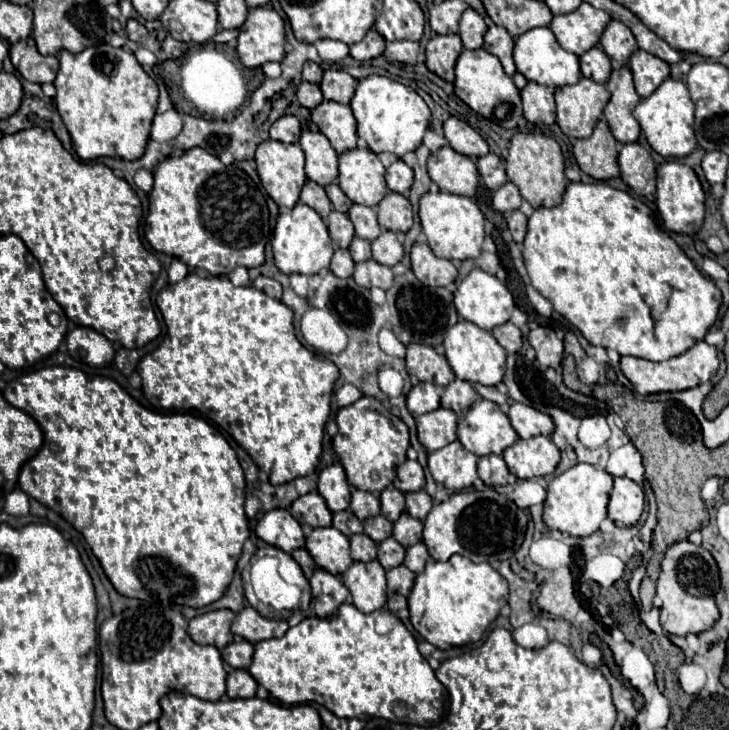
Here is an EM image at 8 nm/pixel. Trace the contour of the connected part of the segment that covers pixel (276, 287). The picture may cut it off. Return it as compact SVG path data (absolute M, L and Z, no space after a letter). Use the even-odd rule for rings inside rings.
M257 276L255 280L253 280L253 286L257 288L257 290L261 290L261 292L265 292L267 296L271 296L271 298L281 298L281 294L283 294L283 288L281 288L281 284L277 282L277 280L273 280L273 278L267 278L267 276Z

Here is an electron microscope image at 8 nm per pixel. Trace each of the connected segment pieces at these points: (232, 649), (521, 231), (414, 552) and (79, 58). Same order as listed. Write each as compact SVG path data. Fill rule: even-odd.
M237 638L231 644L227 644L227 648L221 650L221 656L233 668L249 668L253 660L253 644Z
M513 210L507 214L507 226L513 234L513 240L521 244L527 234L527 216L521 210Z
M419 542L419 544L411 546L411 548L407 548L407 554L405 554L405 562L403 562L403 564L405 564L411 572L419 574L419 572L423 572L423 568L425 568L427 556L429 556L429 554L427 554L425 544Z
M101 44L85 48L79 54L61 50L59 62L55 104L71 134L77 156L81 160L97 160L103 156L121 156L125 160L141 158L149 142L159 90L135 54L125 48Z

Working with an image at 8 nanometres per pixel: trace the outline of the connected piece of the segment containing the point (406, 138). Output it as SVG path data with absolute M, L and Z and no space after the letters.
M369 76L359 80L357 92L351 100L351 110L357 118L357 134L367 142L369 150L375 154L391 152L399 158L421 146L423 134L431 120L429 106L415 90L385 76Z

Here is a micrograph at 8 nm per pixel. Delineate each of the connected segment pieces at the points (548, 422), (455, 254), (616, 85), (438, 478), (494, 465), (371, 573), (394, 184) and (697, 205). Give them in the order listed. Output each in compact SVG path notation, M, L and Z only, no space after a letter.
M513 402L511 410L509 410L509 418L511 424L515 428L515 432L521 438L533 438L533 436L551 436L555 430L553 418L535 410L533 406L521 404L521 402Z
M427 192L421 196L419 202L419 218L429 248L433 250L435 256L447 260L467 260L467 258L477 258L481 254L481 246L485 240L485 230L483 230L485 218L473 200L447 192Z
M627 66L615 70L605 84L611 92L611 100L603 110L603 116L619 142L637 142L641 134L639 122L633 118L633 110L639 104L639 94L633 86L633 76Z
M455 440L429 454L429 470L435 482L443 484L451 492L471 488L477 478L477 456Z
M497 454L481 456L481 458L479 458L479 478L481 478L487 486L507 484L509 470L507 470L507 464L505 464L503 456L497 456Z
M379 560L373 562L353 562L351 568L341 574L343 584L349 588L353 596L353 604L369 614L385 606L387 602L387 582L385 582L385 570L379 564Z
M395 160L385 174L387 186L391 192L399 192L399 194L407 194L411 184L413 184L413 170L403 162L403 160Z
M665 162L657 170L657 210L665 228L679 234L695 234L705 218L705 192L691 166L681 162Z

